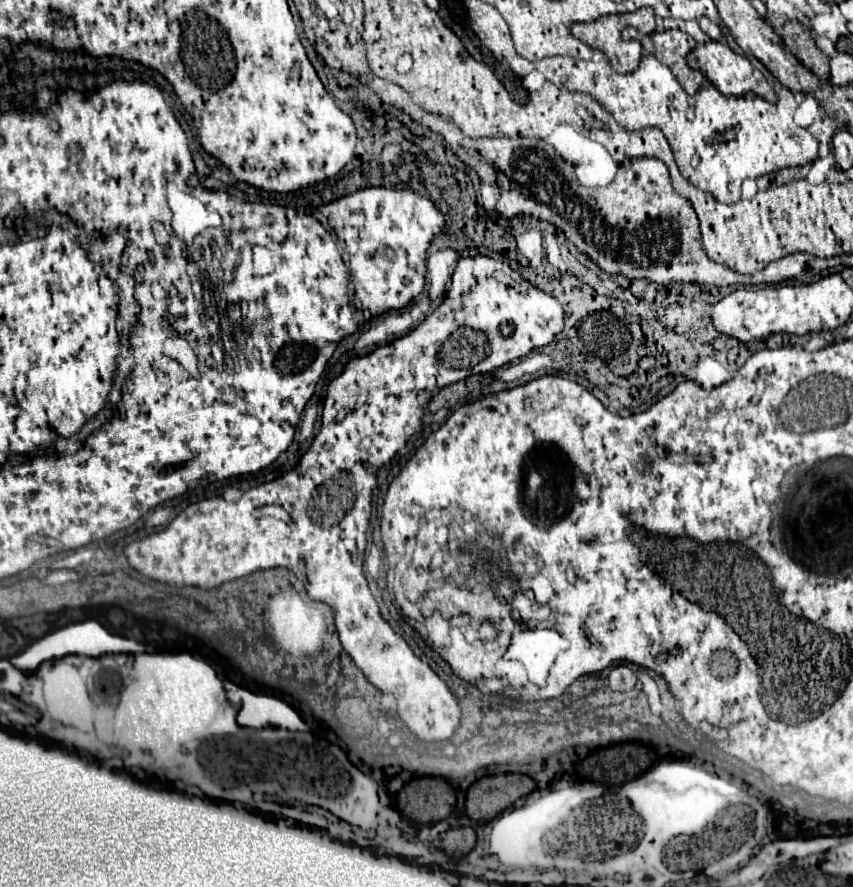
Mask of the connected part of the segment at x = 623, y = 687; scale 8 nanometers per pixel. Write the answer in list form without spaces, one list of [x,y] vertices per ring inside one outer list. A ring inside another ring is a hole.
[[[618,665],[610,671],[608,685],[612,691],[630,691],[636,685],[636,671],[628,665]]]

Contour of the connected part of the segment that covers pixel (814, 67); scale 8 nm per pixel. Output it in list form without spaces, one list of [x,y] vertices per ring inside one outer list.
[[[790,21],[782,27],[782,39],[786,47],[802,61],[806,69],[810,69],[814,75],[818,75],[822,81],[828,81],[830,77],[830,67],[828,67],[828,57],[816,47],[810,29],[804,27],[798,21]]]

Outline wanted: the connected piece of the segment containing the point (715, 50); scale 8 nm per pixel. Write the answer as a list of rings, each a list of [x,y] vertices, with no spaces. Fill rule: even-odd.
[[[708,41],[708,43],[702,43],[702,45],[696,45],[690,53],[688,53],[688,65],[692,69],[698,69],[704,73],[704,77],[724,95],[744,95],[752,89],[752,81],[748,81],[748,77],[752,75],[754,67],[752,63],[742,57],[742,55],[736,55],[728,43],[724,41]]]

